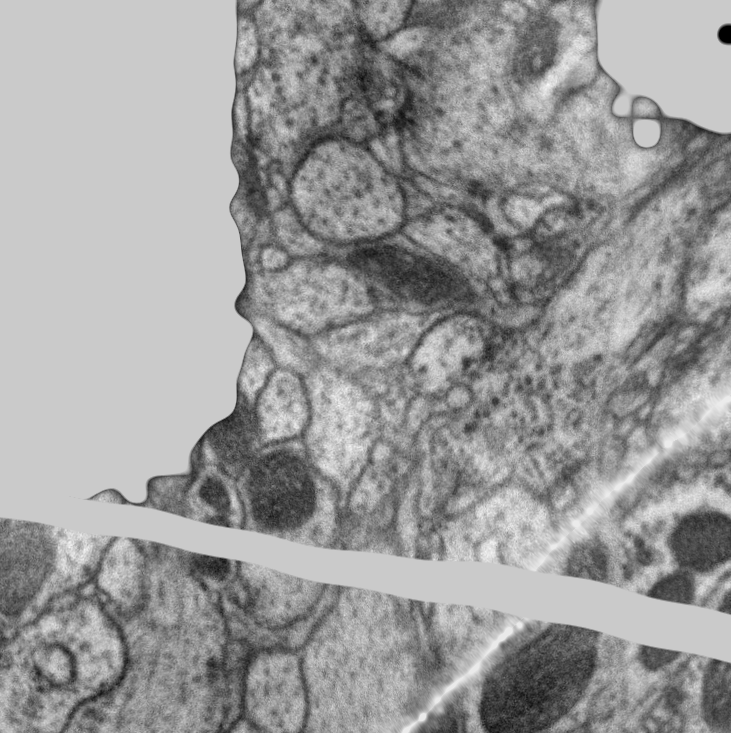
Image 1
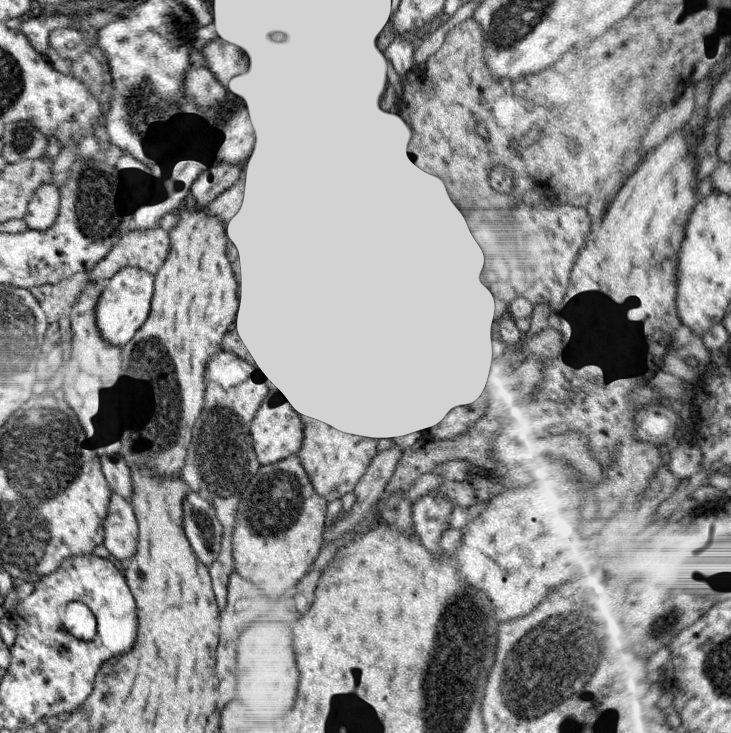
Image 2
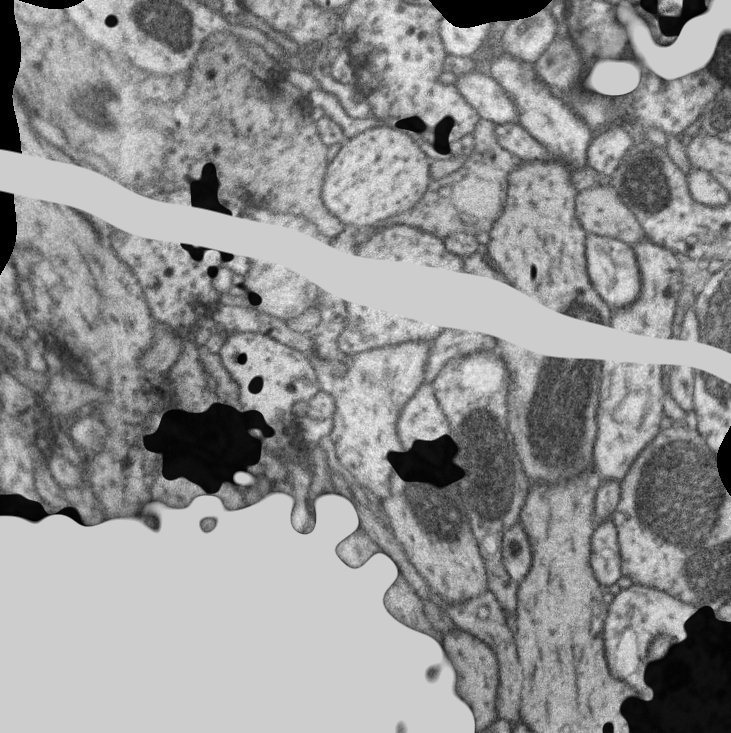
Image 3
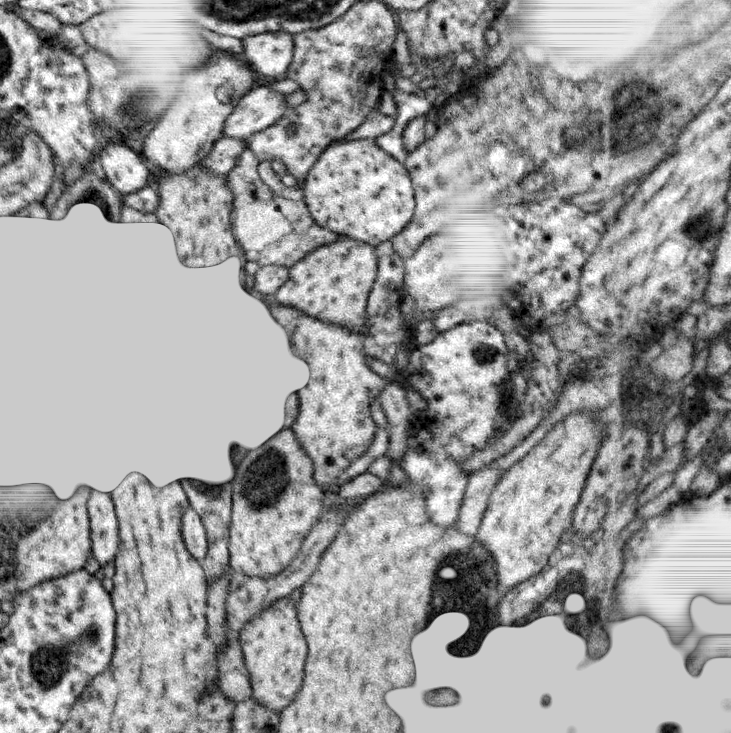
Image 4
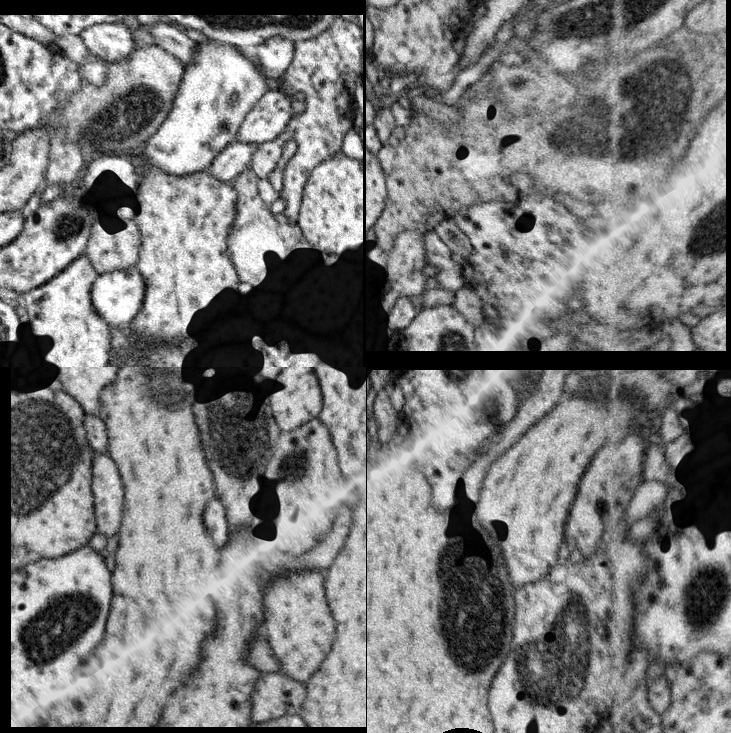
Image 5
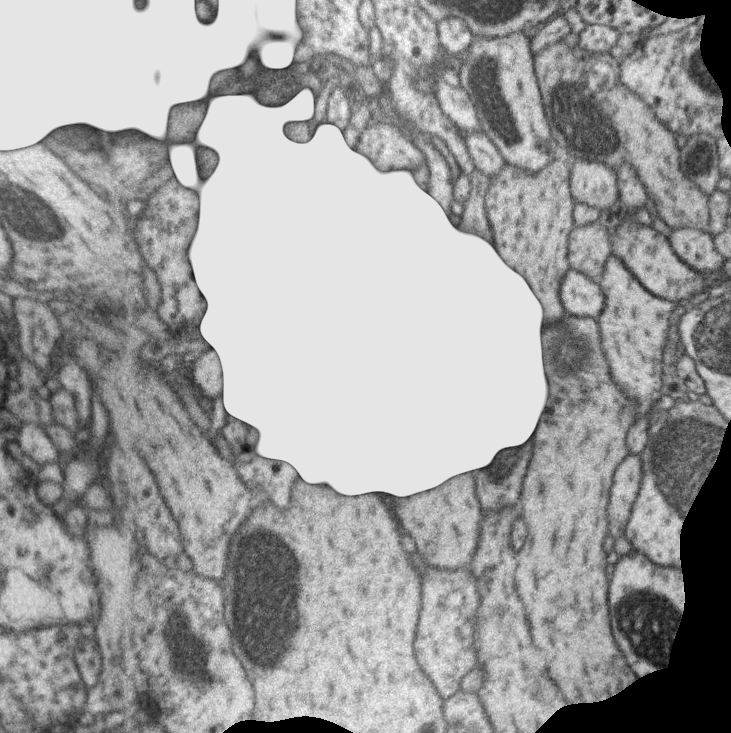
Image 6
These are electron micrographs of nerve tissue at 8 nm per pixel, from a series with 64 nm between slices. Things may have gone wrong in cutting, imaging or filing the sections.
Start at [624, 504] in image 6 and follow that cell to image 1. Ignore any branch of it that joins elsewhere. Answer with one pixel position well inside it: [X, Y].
[122, 570]

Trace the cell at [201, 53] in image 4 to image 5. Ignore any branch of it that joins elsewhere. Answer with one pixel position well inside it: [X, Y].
[170, 38]

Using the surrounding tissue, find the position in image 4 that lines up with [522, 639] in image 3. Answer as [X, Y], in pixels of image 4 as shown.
[208, 625]

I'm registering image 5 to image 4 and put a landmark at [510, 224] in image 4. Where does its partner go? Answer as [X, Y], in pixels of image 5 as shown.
[482, 220]

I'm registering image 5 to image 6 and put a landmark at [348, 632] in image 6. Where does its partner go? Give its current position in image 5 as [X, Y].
[392, 619]

